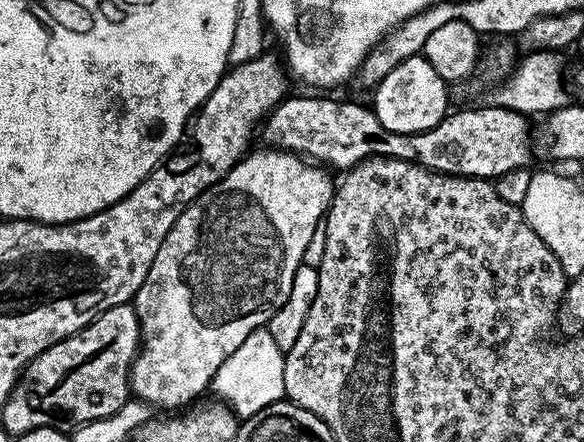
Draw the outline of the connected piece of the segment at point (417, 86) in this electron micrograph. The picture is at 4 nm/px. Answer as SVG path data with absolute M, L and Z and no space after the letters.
M417 55L398 63L398 67L394 67L394 71L375 86L374 112L380 125L390 131L421 133L435 127L449 112L448 89L449 86L440 78L438 71L430 67L428 60Z

